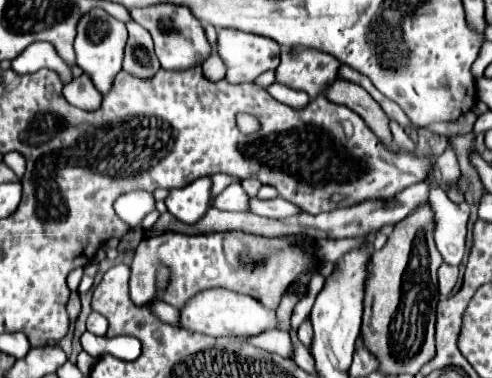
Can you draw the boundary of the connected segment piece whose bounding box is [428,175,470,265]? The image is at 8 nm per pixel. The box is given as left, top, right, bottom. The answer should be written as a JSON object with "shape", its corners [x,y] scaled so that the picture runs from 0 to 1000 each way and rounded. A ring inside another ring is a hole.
{"shape":[[[882,463],[870,474],[878,484],[878,516],[870,526],[882,590],[882,638],[911,701],[935,701],[947,669],[947,595],[955,574],[955,542],[947,532],[923,537],[898,500],[886,500]]]}

